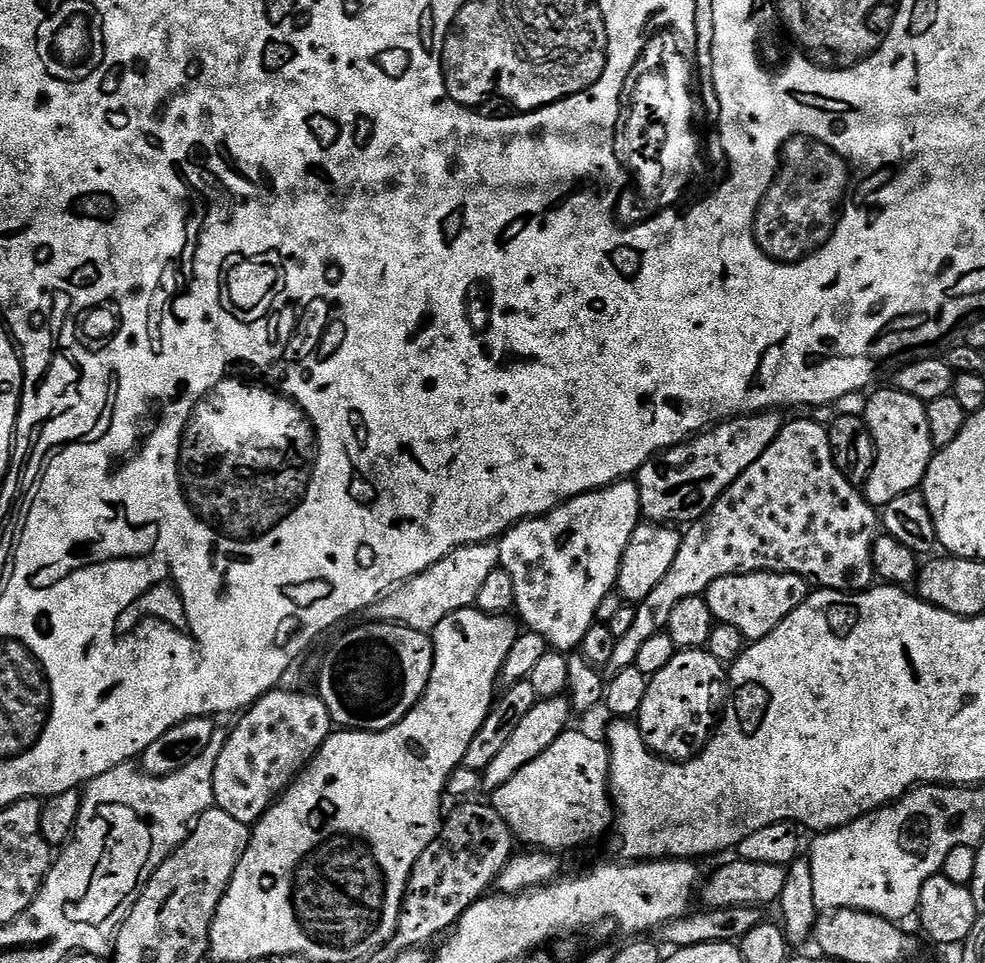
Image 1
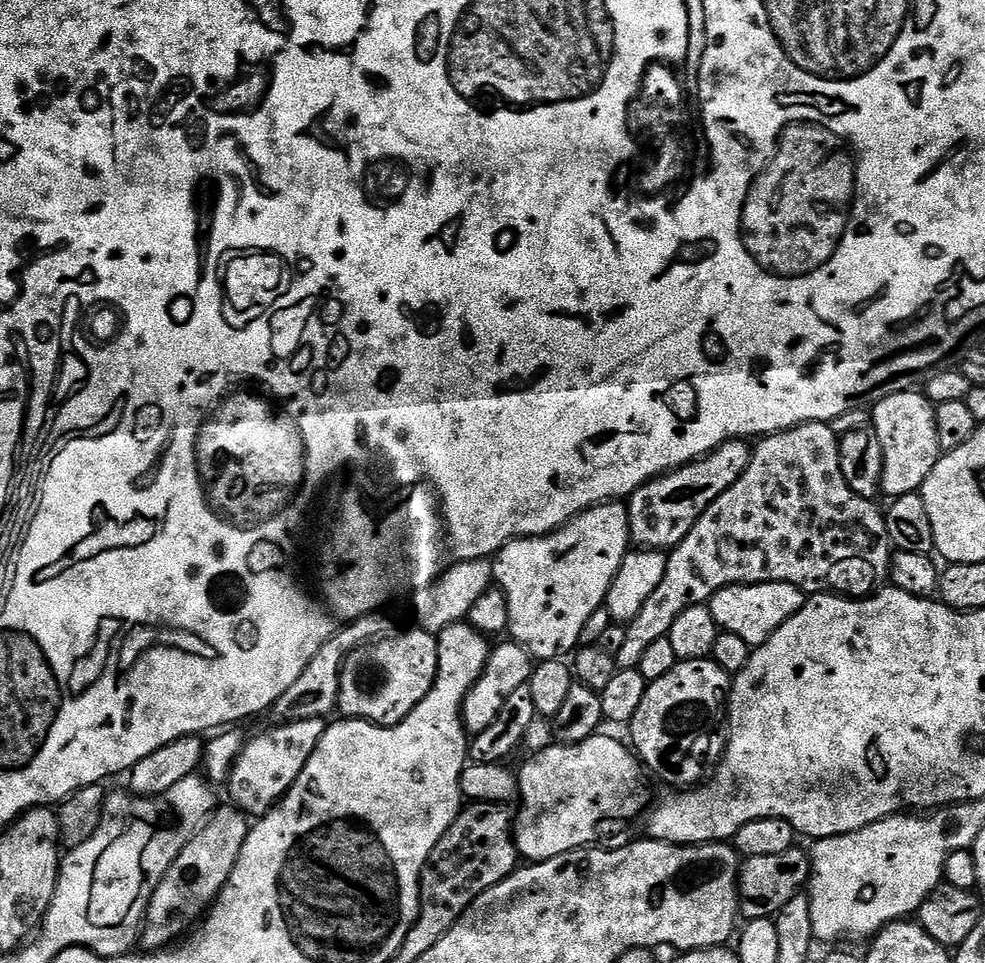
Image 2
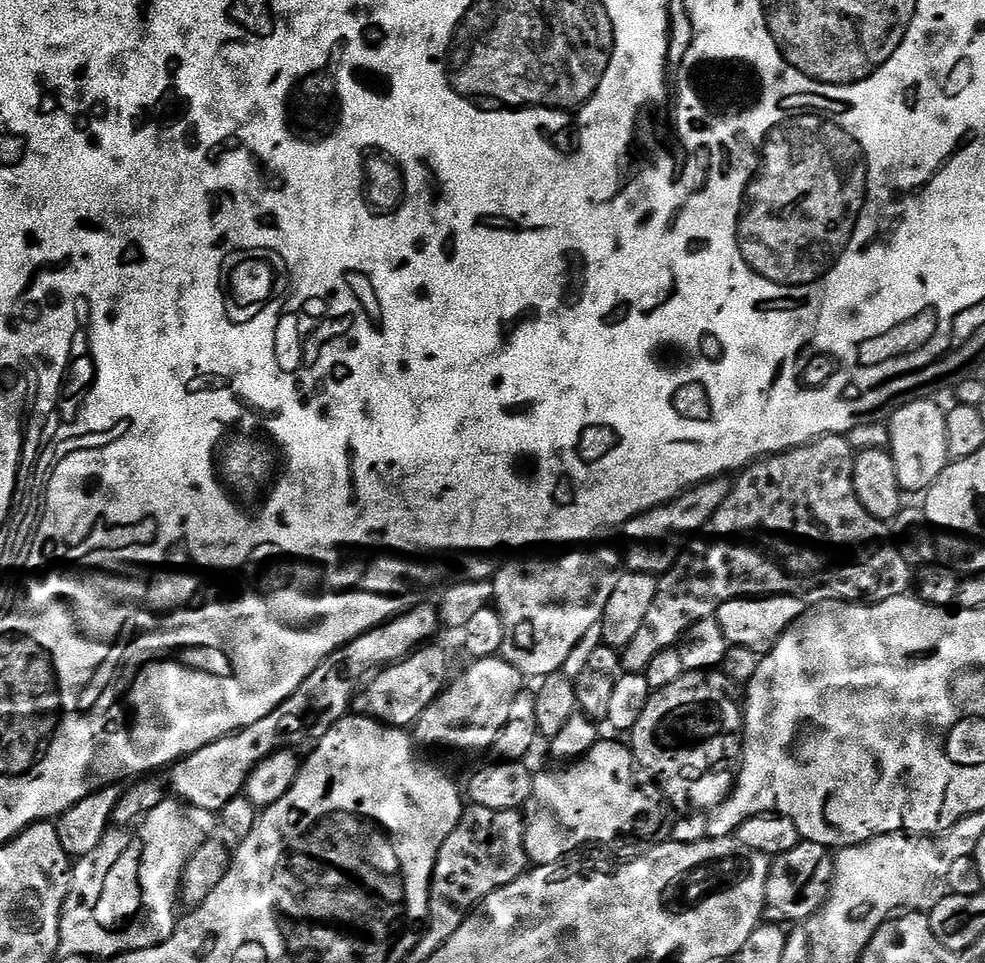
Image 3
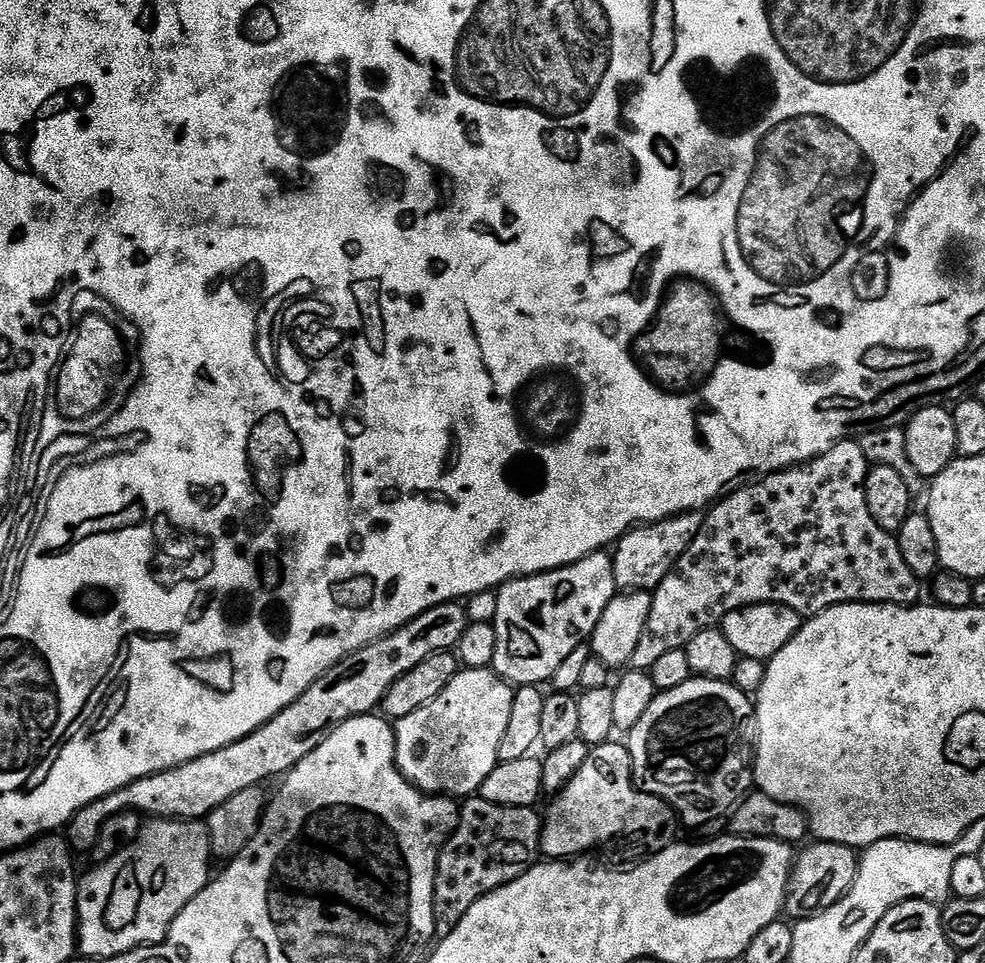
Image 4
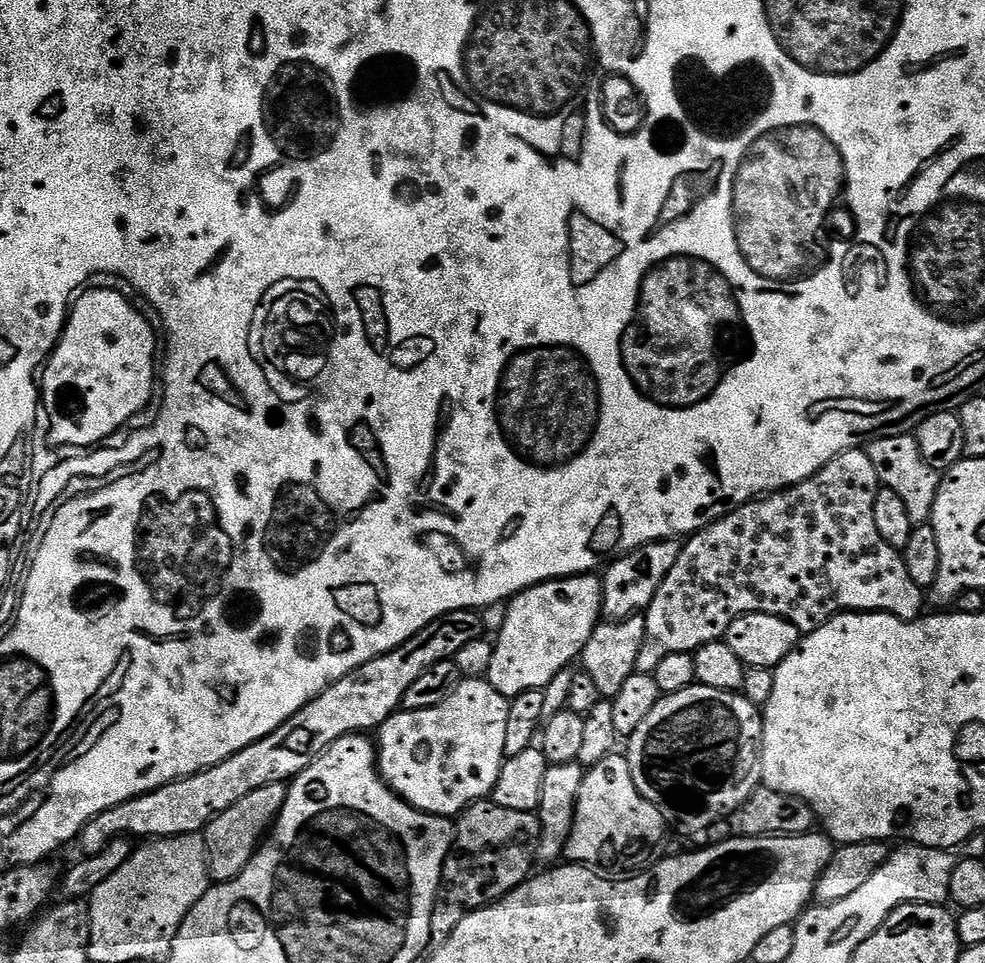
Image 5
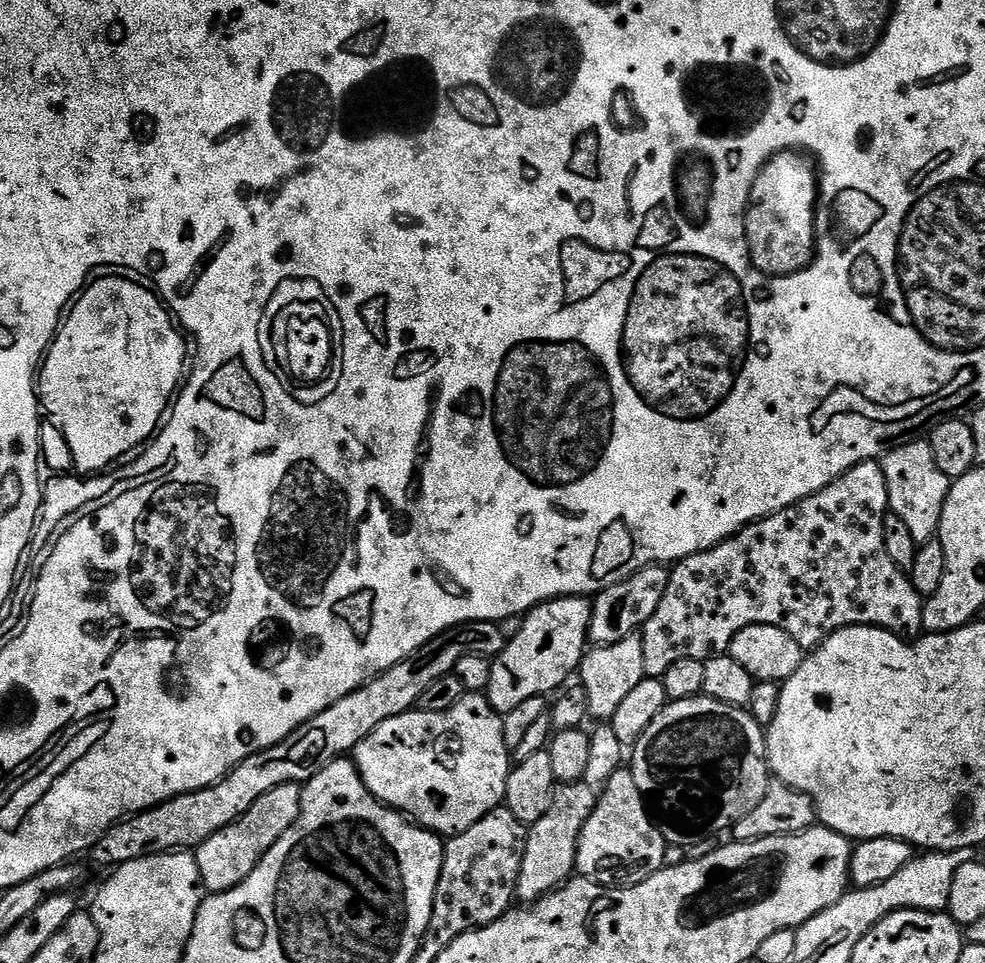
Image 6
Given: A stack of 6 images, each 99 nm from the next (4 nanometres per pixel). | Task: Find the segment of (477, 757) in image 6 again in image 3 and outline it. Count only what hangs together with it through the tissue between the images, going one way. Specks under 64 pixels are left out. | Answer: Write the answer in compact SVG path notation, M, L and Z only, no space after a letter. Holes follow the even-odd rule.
M501 655L472 660L469 665L416 719L414 736L421 745L457 748L460 752L480 752L483 748L485 751L491 749L494 738L498 738L498 730L506 726L506 718L510 718L510 709L514 707L514 698L525 691L525 676Z

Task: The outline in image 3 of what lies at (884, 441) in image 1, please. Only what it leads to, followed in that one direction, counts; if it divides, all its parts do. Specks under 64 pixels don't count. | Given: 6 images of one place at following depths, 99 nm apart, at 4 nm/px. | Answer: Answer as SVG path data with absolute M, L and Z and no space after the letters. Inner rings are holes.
M913 398L901 408L895 409L891 413L892 417L886 420L888 425L888 448L894 458L894 471L898 473L898 482L905 493L920 492L927 493L944 469L948 467L950 461L946 450L946 418L945 409L939 408L934 401L929 398Z

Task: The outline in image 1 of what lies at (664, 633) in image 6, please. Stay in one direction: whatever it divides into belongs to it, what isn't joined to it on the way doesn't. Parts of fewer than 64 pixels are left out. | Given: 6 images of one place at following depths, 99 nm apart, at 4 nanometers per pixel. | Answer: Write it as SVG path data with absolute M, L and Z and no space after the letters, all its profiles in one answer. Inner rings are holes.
M792 420L781 427L778 438L766 446L766 454L750 466L714 502L708 513L683 533L684 541L675 556L666 578L635 605L633 621L625 633L616 637L614 654L607 671L615 674L633 667L638 650L654 634L665 631L670 614L682 598L704 596L708 587L718 578L730 578L755 572L794 574L807 580L817 589L829 588L835 592L862 592L874 584L872 548L882 528L877 509L868 503L863 491L848 481L834 466L828 428L816 420Z

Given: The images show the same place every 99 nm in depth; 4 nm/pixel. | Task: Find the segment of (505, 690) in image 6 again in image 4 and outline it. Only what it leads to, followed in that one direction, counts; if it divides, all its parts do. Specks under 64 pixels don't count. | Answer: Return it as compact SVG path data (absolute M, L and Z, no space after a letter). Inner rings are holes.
M607 551L595 552L553 572L507 580L496 592L498 647L494 649L492 671L513 686L540 686L551 681L554 670L591 637L602 610L617 594L612 557Z

